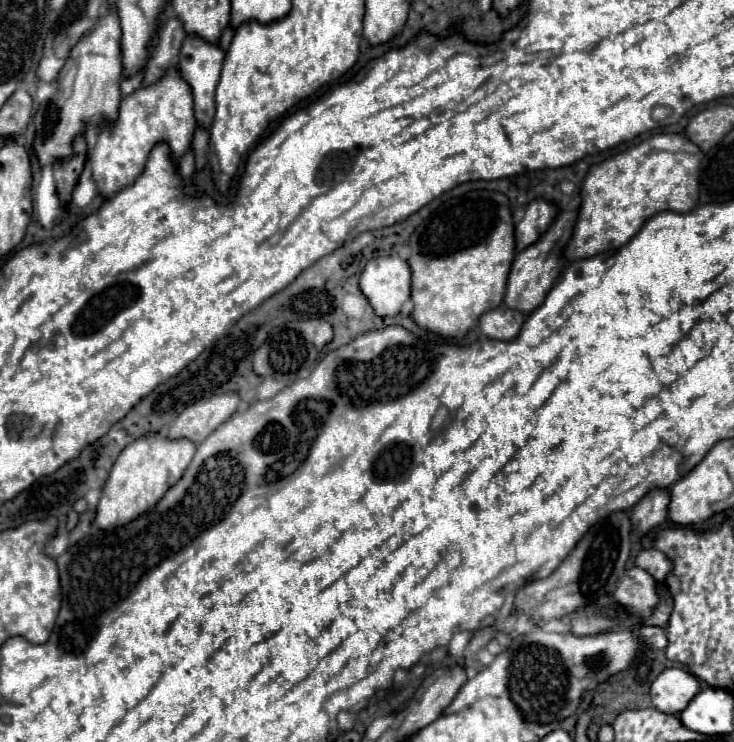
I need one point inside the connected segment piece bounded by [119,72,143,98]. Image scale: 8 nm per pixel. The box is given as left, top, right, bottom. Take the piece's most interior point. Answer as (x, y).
(129, 85)

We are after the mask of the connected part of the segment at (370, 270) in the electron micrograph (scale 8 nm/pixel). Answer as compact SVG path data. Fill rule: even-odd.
M379 256L369 260L367 266L363 268L359 278L359 288L377 316L397 316L399 308L409 300L409 282L411 282L411 270L405 260L401 260L399 256Z

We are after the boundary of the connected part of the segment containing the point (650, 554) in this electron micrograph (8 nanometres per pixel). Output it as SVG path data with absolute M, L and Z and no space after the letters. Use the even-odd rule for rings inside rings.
M643 550L637 556L635 564L639 568L647 570L659 584L663 584L667 580L667 576L671 574L671 570L673 570L673 562L659 550Z

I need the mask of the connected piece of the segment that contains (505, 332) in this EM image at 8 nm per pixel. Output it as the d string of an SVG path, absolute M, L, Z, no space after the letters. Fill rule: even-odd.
M499 306L491 312L485 312L479 318L479 330L483 336L491 340L511 342L521 332L525 316L517 310L507 310L507 306Z

